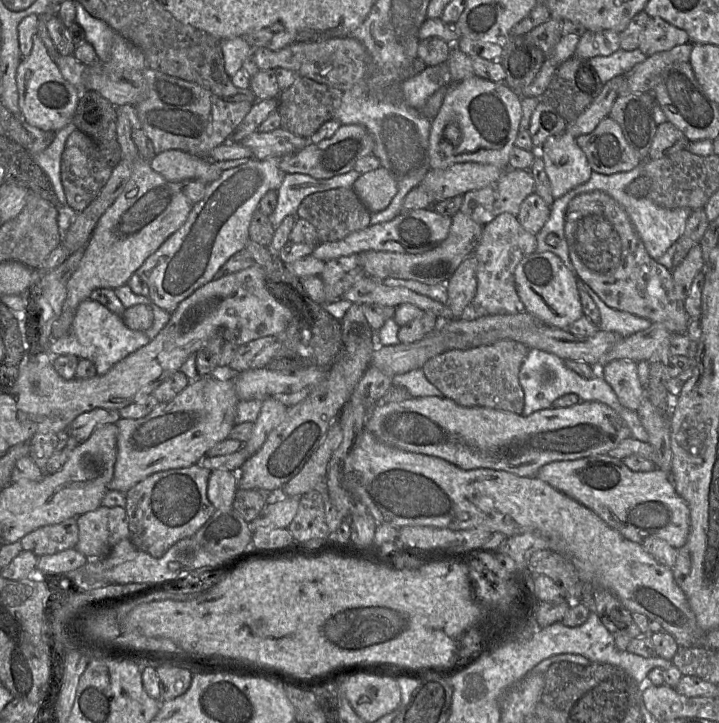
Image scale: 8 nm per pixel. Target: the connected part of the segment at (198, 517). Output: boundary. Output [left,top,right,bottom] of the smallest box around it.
[125,463,216,558]

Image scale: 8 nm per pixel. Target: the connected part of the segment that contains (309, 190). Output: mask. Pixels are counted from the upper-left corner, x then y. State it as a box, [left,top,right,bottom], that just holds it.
[269,170,360,229]

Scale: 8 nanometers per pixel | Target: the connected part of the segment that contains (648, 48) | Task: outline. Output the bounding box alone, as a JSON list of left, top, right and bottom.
[639,17,690,57]

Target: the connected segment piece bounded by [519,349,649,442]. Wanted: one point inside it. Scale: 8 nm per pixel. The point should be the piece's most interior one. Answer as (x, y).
(543, 376)

